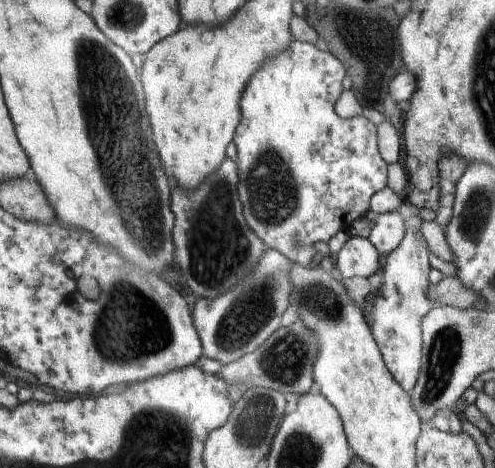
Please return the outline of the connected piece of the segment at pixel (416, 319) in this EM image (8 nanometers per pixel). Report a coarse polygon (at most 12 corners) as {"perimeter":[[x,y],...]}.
{"perimeter":[[423,219],[385,257],[371,308],[375,342],[410,395],[429,312]]}

